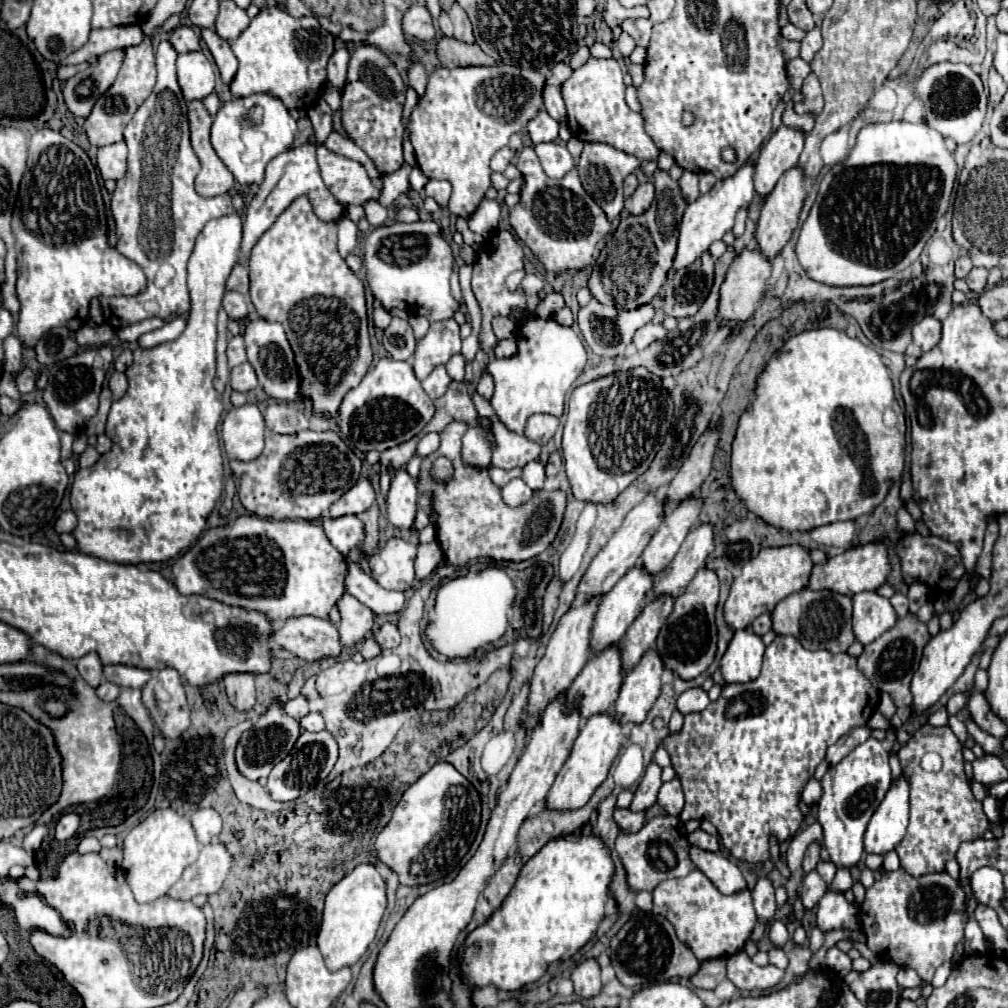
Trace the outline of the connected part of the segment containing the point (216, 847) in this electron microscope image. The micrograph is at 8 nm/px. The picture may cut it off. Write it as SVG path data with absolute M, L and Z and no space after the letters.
M218 840L202 848L198 860L190 864L180 880L170 888L168 896L174 900L192 900L200 894L214 894L222 888L232 866L232 856Z

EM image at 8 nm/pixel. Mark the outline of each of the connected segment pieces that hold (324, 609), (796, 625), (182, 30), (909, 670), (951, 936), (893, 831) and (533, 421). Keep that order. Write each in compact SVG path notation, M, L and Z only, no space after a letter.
M240 516L236 518L234 522L226 524L226 526L220 526L220 528L208 528L194 546L190 546L172 566L172 576L174 576L174 584L178 588L180 594L184 596L192 596L192 594L202 594L206 598L212 598L212 600L220 600L222 604L228 604L228 606L238 606L238 608L244 608L244 610L256 610L260 614L264 614L270 622L274 624L282 624L286 622L288 618L298 618L298 616L316 616L316 618L322 618L326 620L328 618L328 612L332 606L336 606L336 602L340 600L340 596L344 594L344 570L348 574L348 566L344 566L344 556L328 542L324 530L308 520L262 520L258 516Z
M804 588L786 596L772 612L772 630L776 634L790 634L802 642L808 650L830 650L848 652L856 640L852 630L852 598L834 594L832 590L810 590Z
M178 26L176 30L172 30L168 40L170 40L170 44L174 46L174 50L178 54L186 54L186 52L192 52L192 50L200 50L200 40L194 34L194 30L188 28L188 26Z
M908 614L904 618L898 618L894 628L890 628L878 640L868 644L858 658L858 666L866 674L866 678L872 682L872 686L878 688L880 692L890 694L890 698L894 700L898 710L912 706L910 680L920 664L922 650L928 644L928 640L930 640L930 632L928 632L926 624L920 622L916 614Z
M904 868L894 872L884 872L878 882L874 882L866 890L866 898L860 908L860 926L866 934L868 948L876 954L876 958L886 958L896 966L914 968L924 982L930 982L934 970L952 960L956 944L964 940L964 926L968 922L968 908L966 908L966 892L958 880L954 880L948 872L926 874L920 878L910 876Z
M904 774L892 780L892 788L876 808L864 836L864 850L886 854L896 848L908 828L908 780Z
M534 414L534 416L528 418L528 424L526 424L524 434L526 434L528 440L534 440L538 444L546 444L554 436L558 424L560 422L558 422L556 416L550 416L550 414Z

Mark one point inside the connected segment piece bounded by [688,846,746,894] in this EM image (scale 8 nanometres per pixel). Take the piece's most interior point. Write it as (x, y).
(724, 874)

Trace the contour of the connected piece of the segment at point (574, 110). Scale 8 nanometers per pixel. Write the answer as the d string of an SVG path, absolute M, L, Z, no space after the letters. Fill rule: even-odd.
M590 58L584 66L564 82L562 96L568 108L568 126L572 136L582 142L604 142L618 150L636 154L640 160L652 160L660 154L658 146L644 132L644 124L638 112L632 112L624 100L624 72L620 64L612 60Z

